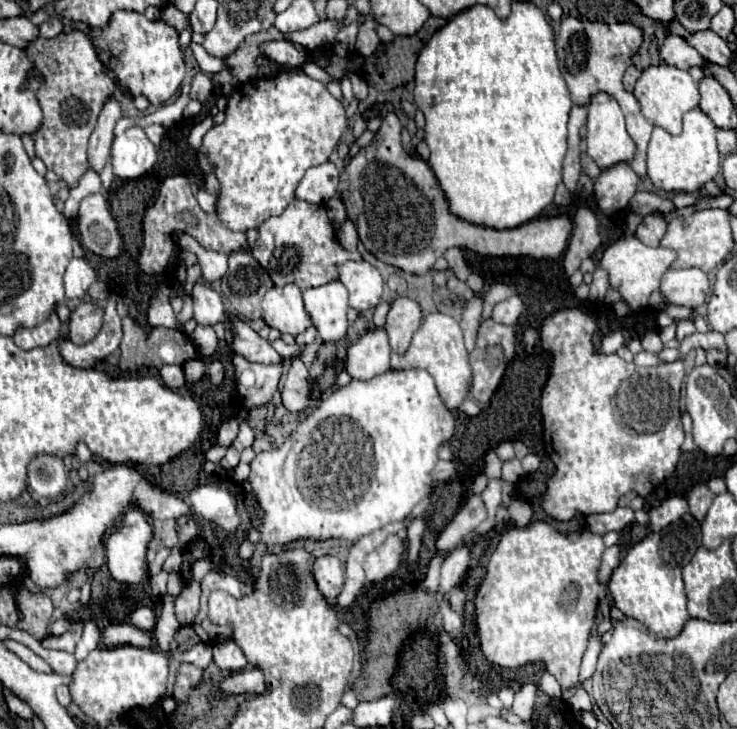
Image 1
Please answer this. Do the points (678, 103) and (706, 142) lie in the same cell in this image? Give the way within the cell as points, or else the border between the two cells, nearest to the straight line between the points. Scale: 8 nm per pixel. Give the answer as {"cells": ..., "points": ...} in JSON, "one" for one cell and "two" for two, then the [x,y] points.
{"cells":"two","points":[[653,127],[661,127],[668,131],[670,135],[678,136],[683,131],[683,116],[688,111],[699,108]]}

